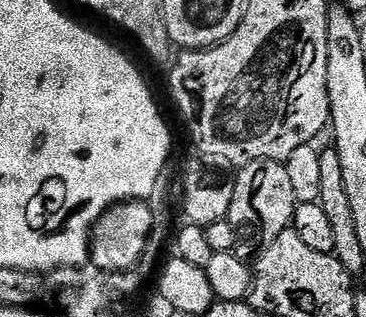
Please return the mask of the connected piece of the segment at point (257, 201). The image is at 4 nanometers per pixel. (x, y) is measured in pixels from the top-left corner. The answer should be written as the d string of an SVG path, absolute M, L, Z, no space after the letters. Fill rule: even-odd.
M251 161L238 171L241 172L237 175L237 183L232 184L233 200L228 220L238 232L245 234L246 231L247 234L253 235L253 239L242 238L235 252L239 261L252 265L260 255L267 253L267 249L271 249L279 233L290 230L298 202L284 163Z

